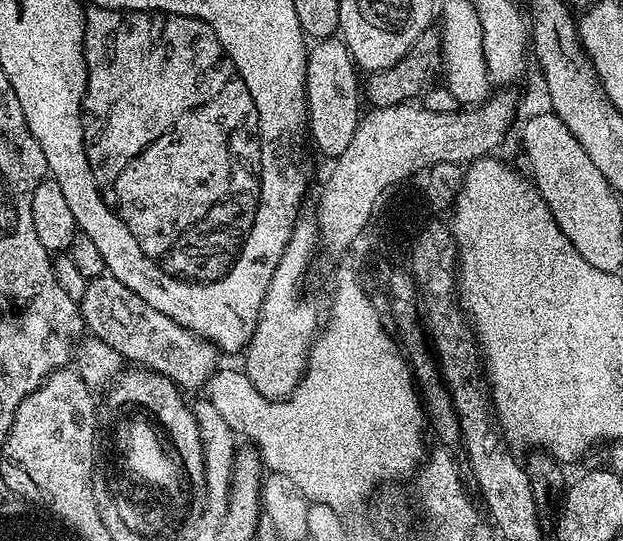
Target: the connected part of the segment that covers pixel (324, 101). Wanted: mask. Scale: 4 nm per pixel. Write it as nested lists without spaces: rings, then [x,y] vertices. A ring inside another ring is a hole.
[[[321,39],[317,41],[307,53],[306,62],[306,107],[307,107],[307,125],[308,134],[311,141],[326,156],[327,159],[333,160],[344,154],[348,145],[352,142],[352,136],[358,127],[360,109],[358,102],[362,100],[362,88],[360,78],[358,82],[357,65],[350,55],[345,43],[341,39]]]

